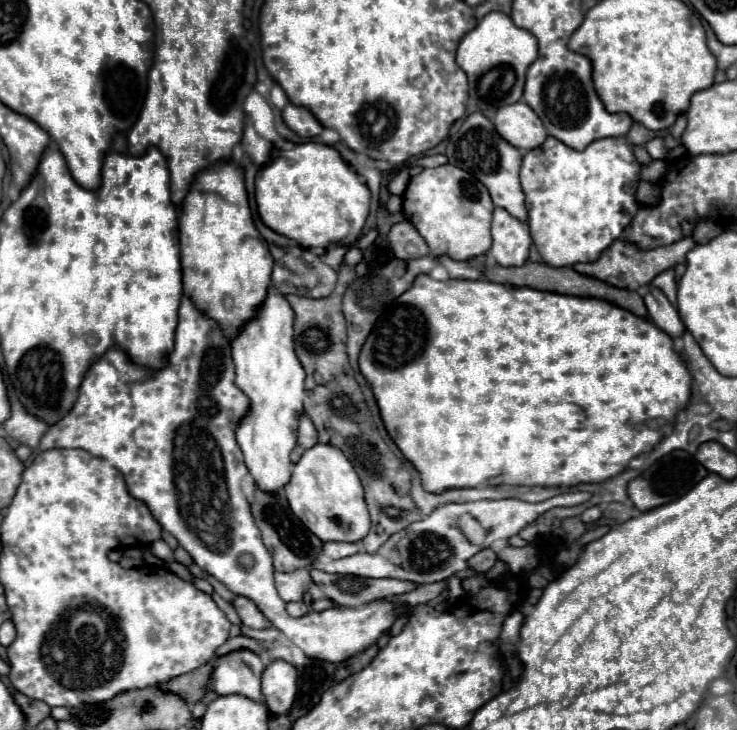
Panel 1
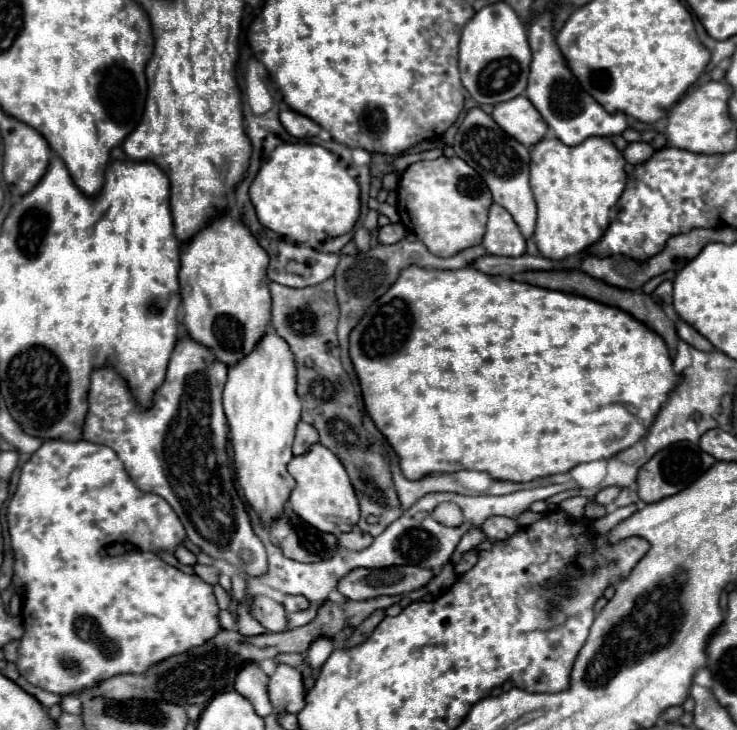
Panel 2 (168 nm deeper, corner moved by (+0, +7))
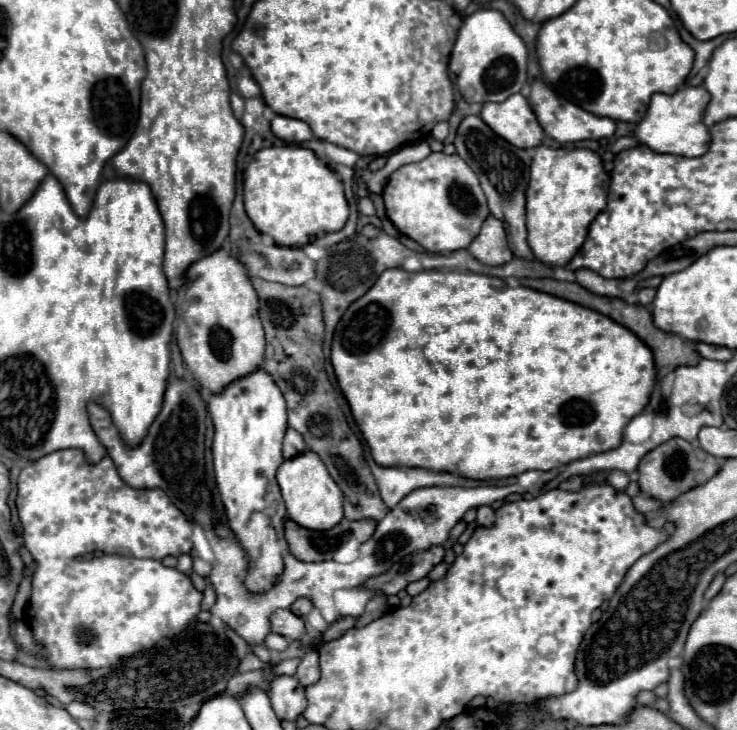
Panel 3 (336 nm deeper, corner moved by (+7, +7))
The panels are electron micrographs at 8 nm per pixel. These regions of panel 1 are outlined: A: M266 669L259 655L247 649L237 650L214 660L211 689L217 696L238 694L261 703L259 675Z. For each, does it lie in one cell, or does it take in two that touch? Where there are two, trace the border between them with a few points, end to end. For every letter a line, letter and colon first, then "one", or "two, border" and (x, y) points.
A: one

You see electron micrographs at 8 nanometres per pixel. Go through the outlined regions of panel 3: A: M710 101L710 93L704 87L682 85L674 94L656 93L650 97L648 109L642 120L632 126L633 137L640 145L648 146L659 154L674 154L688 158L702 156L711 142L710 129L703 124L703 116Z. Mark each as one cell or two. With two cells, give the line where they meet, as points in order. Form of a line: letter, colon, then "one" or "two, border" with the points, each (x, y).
A: one

